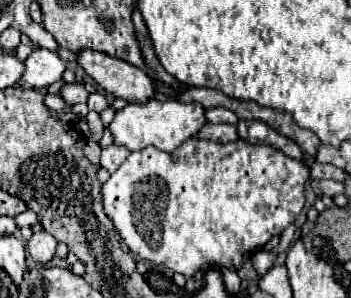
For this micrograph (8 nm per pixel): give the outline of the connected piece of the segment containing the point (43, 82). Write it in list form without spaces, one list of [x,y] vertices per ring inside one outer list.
[[[35,47],[33,53],[25,59],[25,71],[21,79],[33,89],[45,89],[55,81],[61,81],[63,71],[65,61],[57,53]]]

